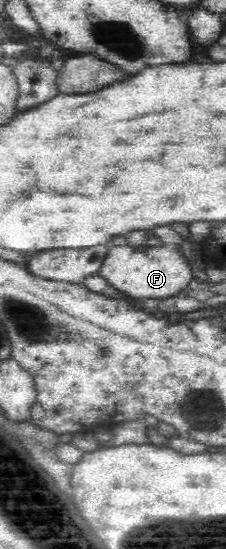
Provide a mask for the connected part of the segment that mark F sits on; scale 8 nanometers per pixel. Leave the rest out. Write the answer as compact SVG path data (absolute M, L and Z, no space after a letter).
M164 244L159 247L147 247L147 250L135 250L131 246L109 246L98 275L130 301L142 300L170 300L199 274L194 267L188 265L184 256L173 244Z

